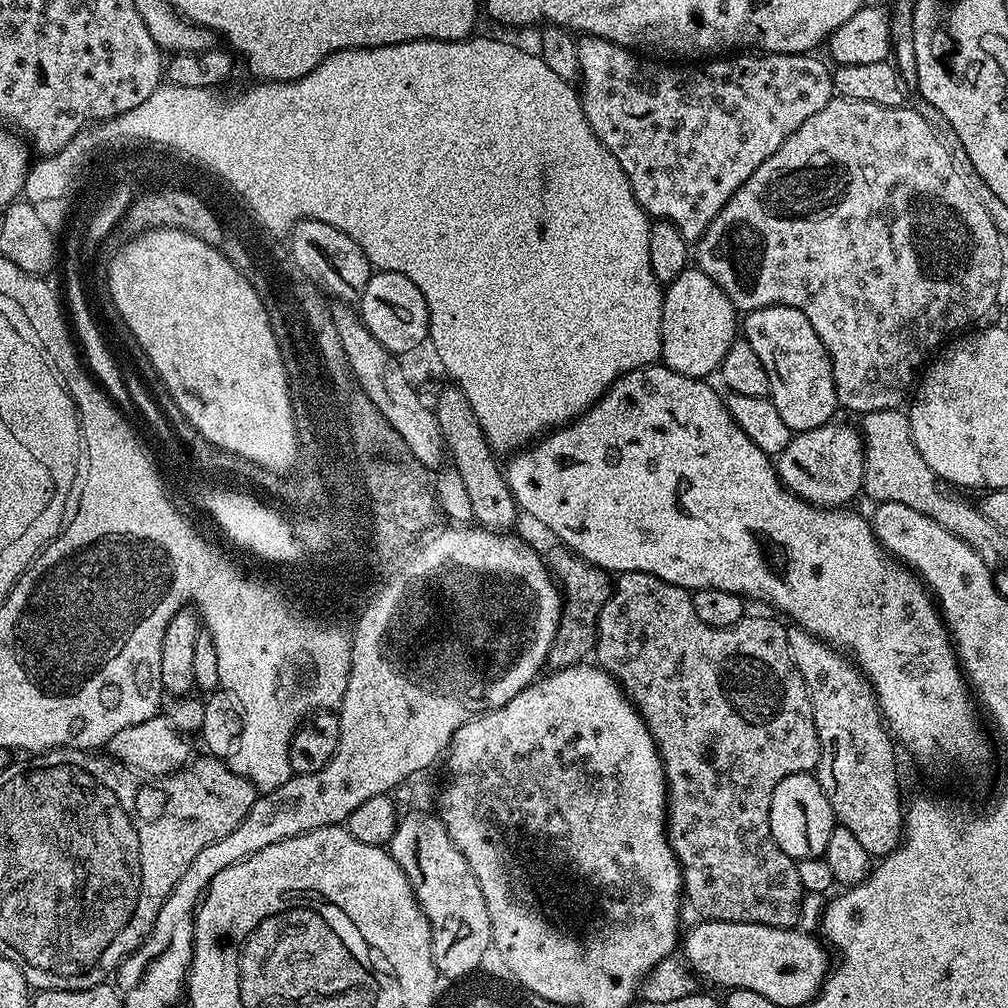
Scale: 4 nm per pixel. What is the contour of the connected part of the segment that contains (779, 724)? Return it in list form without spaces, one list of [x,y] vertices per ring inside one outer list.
[[[621,572],[615,577],[612,593],[608,595],[608,600],[596,619],[594,660],[624,689],[624,693],[646,722],[656,743],[656,751],[664,763],[664,777],[668,780],[668,841],[672,844],[680,863],[680,872],[684,876],[687,903],[689,900],[705,920],[765,924],[775,928],[797,927],[800,922],[800,907],[806,893],[802,882],[798,882],[796,861],[791,860],[780,849],[778,842],[774,842],[774,834],[770,834],[770,802],[782,778],[799,772],[815,773],[816,763],[820,760],[820,739],[814,726],[814,710],[810,706],[806,682],[792,661],[788,649],[788,628],[768,616],[752,614],[745,615],[744,619],[739,620],[732,628],[706,626],[706,622],[702,622],[702,618],[694,614],[692,592],[689,589],[680,588],[645,572]]]

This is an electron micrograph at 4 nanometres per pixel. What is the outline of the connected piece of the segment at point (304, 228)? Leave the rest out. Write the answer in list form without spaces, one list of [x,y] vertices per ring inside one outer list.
[[[297,220],[287,237],[290,251],[293,252],[292,263],[302,270],[306,279],[323,290],[329,297],[340,302],[359,301],[366,290],[366,282],[372,276],[374,267],[368,256],[360,249],[360,241],[342,234],[334,226],[317,220]]]

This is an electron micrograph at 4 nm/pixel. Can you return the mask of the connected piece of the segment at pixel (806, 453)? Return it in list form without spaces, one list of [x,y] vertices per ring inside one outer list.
[[[829,422],[818,426],[814,430],[806,430],[793,435],[791,442],[775,457],[774,467],[780,483],[788,491],[793,492],[798,498],[802,498],[808,504],[814,504],[818,508],[840,508],[847,500],[852,500],[861,495],[864,487],[864,437],[855,427],[848,424],[836,424]]]

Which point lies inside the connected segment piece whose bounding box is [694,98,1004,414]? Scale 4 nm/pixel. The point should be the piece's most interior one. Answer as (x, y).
(860, 220)

